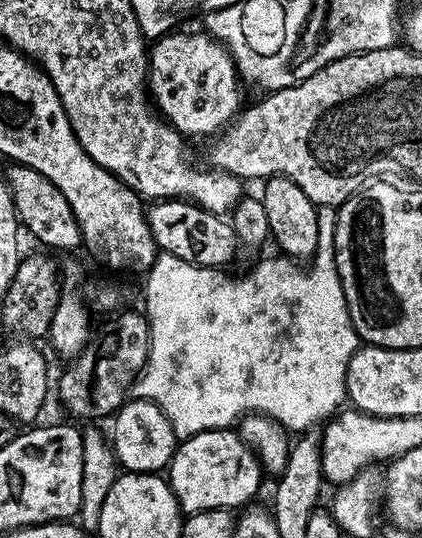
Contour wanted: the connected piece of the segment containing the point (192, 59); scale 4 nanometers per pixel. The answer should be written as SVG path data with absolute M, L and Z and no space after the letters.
M202 30L178 31L155 39L149 49L148 92L156 108L158 103L162 119L183 137L210 138L221 132L243 107L243 85L233 57L221 41Z

